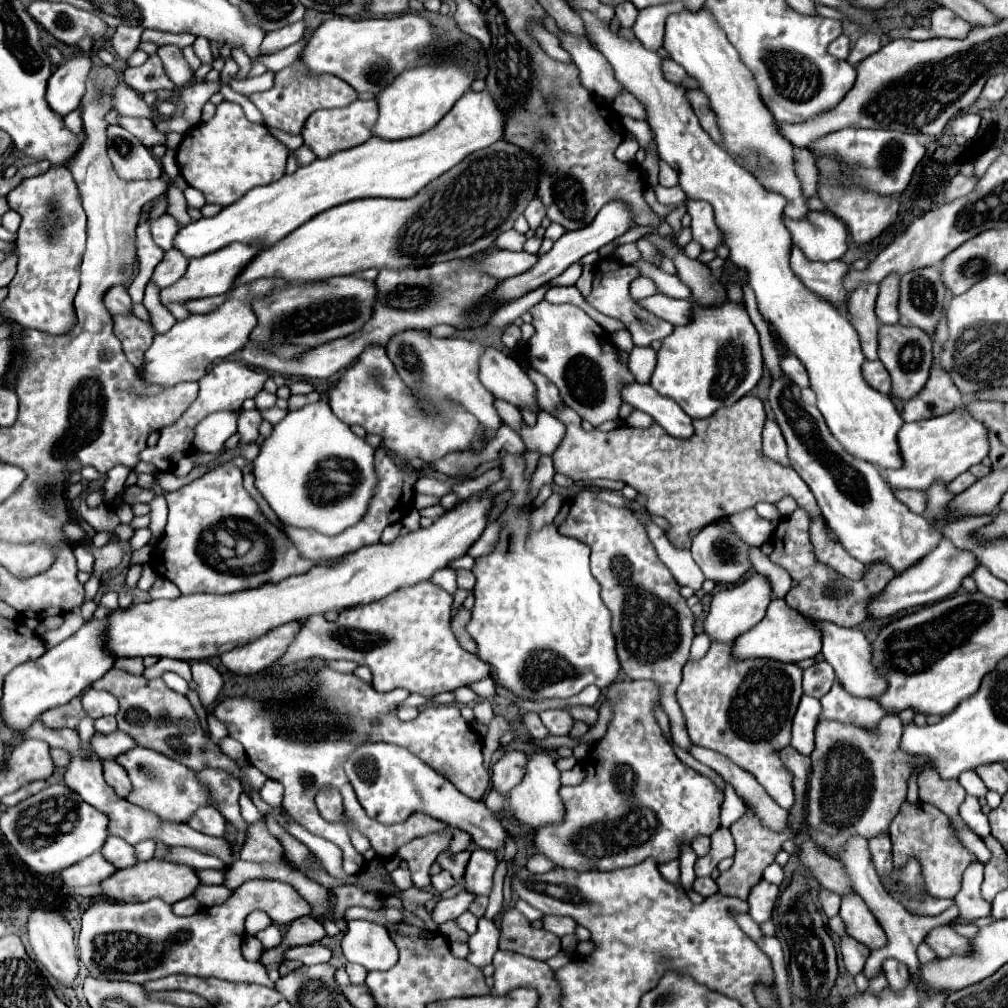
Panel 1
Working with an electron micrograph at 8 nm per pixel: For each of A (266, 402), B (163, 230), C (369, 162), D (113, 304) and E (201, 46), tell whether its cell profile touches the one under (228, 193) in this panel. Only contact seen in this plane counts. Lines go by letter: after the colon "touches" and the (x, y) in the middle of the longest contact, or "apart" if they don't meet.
A: apart
B: apart
C: touches (251, 189)
D: apart
E: apart

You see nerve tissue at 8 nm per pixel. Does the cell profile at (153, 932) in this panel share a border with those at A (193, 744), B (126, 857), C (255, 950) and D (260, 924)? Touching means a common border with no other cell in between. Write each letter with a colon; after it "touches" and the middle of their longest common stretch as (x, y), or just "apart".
A: apart
B: apart
C: touches (243, 955)
D: touches (254, 911)

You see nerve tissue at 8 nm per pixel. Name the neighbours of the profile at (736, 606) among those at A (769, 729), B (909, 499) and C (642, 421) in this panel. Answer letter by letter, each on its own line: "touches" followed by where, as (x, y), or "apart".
A: touches (722, 641)
B: apart
C: apart

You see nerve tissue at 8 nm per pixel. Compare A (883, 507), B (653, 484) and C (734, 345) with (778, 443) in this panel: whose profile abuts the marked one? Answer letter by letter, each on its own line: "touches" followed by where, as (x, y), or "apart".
A: touches (784, 440)
B: touches (765, 454)
C: apart

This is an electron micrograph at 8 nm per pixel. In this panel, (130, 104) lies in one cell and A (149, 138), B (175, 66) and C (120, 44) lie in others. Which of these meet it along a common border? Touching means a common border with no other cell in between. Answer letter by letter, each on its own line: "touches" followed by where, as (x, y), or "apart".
A: touches (137, 117)
B: apart
C: apart

